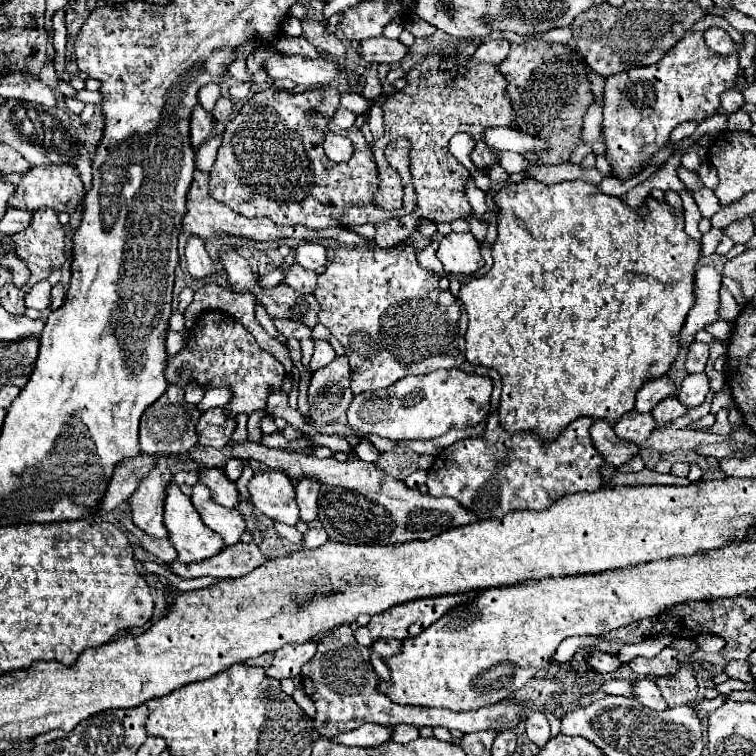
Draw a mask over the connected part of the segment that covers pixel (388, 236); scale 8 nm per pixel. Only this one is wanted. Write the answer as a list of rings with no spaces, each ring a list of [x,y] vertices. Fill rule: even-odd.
[[[429,53],[421,63],[415,63],[407,71],[409,85],[401,91],[395,91],[389,99],[383,101],[383,119],[385,119],[385,133],[381,139],[375,139],[373,151],[379,165],[379,191],[375,195],[375,205],[383,209],[399,209],[403,187],[401,179],[396,171],[393,171],[383,151],[385,147],[397,139],[405,137],[411,143],[411,159],[409,169],[413,177],[413,187],[417,195],[417,207],[413,213],[397,219],[387,219],[385,223],[375,223],[377,235],[375,243],[379,247],[395,247],[405,243],[413,231],[419,217],[425,217],[429,221],[451,223],[453,219],[463,219],[467,213],[471,213],[471,205],[465,199],[465,179],[469,171],[449,153],[449,139],[457,133],[469,133],[475,139],[473,149],[473,163],[477,169],[487,169],[495,165],[495,151],[489,149],[483,143],[483,129],[495,127],[495,125],[507,125],[513,127],[513,111],[509,105],[509,97],[505,91],[505,77],[501,77],[499,69],[495,65],[473,65],[469,63],[469,57],[459,53],[457,63],[449,71],[439,71],[437,65],[441,63],[445,55],[443,53]],[[449,209],[449,211],[443,211]]]

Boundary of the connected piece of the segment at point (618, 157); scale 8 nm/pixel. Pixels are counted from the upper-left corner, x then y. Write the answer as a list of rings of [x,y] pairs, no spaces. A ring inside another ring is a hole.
[[[717,15],[703,17],[685,33],[685,37],[675,47],[669,49],[669,53],[665,53],[665,57],[659,63],[649,65],[649,67],[635,67],[635,69],[629,69],[627,73],[615,73],[615,75],[607,77],[605,103],[603,103],[603,135],[607,139],[607,157],[619,179],[629,179],[629,177],[637,175],[641,171],[641,167],[647,165],[649,157],[665,147],[671,131],[679,123],[703,121],[716,114],[721,107],[721,93],[735,87],[739,59],[737,59],[737,55],[719,55],[705,45],[703,33],[709,27],[723,27],[735,41],[743,39],[743,33],[733,29],[727,19],[717,17]]]

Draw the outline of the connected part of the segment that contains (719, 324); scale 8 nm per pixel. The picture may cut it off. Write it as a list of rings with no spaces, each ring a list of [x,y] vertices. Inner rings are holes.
[[[715,321],[715,323],[709,323],[707,327],[705,327],[705,331],[709,331],[713,337],[717,337],[717,339],[723,339],[723,341],[727,341],[729,339],[729,333],[731,333],[731,325],[727,323],[727,321]]]

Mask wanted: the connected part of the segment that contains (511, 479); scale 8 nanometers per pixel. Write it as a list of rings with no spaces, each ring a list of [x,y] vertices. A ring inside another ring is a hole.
[[[493,411],[483,437],[455,441],[435,455],[427,477],[429,493],[455,499],[479,519],[497,519],[515,509],[543,511],[553,501],[577,491],[597,491],[601,487],[599,469],[605,461],[591,443],[591,423],[591,417],[579,417],[557,439],[545,441],[535,431],[507,433],[499,423],[499,411]]]

